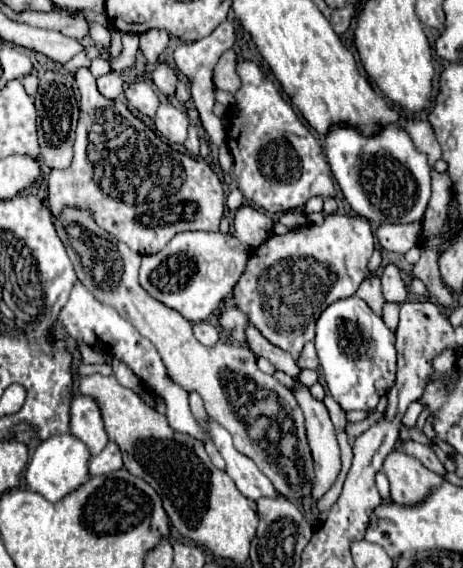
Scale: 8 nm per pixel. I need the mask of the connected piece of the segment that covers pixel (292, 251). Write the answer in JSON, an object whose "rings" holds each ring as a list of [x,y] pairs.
{"rings":[[[341,213],[327,215],[321,225],[305,225],[285,235],[271,235],[251,251],[247,267],[233,289],[233,301],[267,341],[297,361],[303,345],[315,339],[319,315],[337,299],[353,295],[367,277],[367,263],[373,251],[375,239],[369,221]]]}

